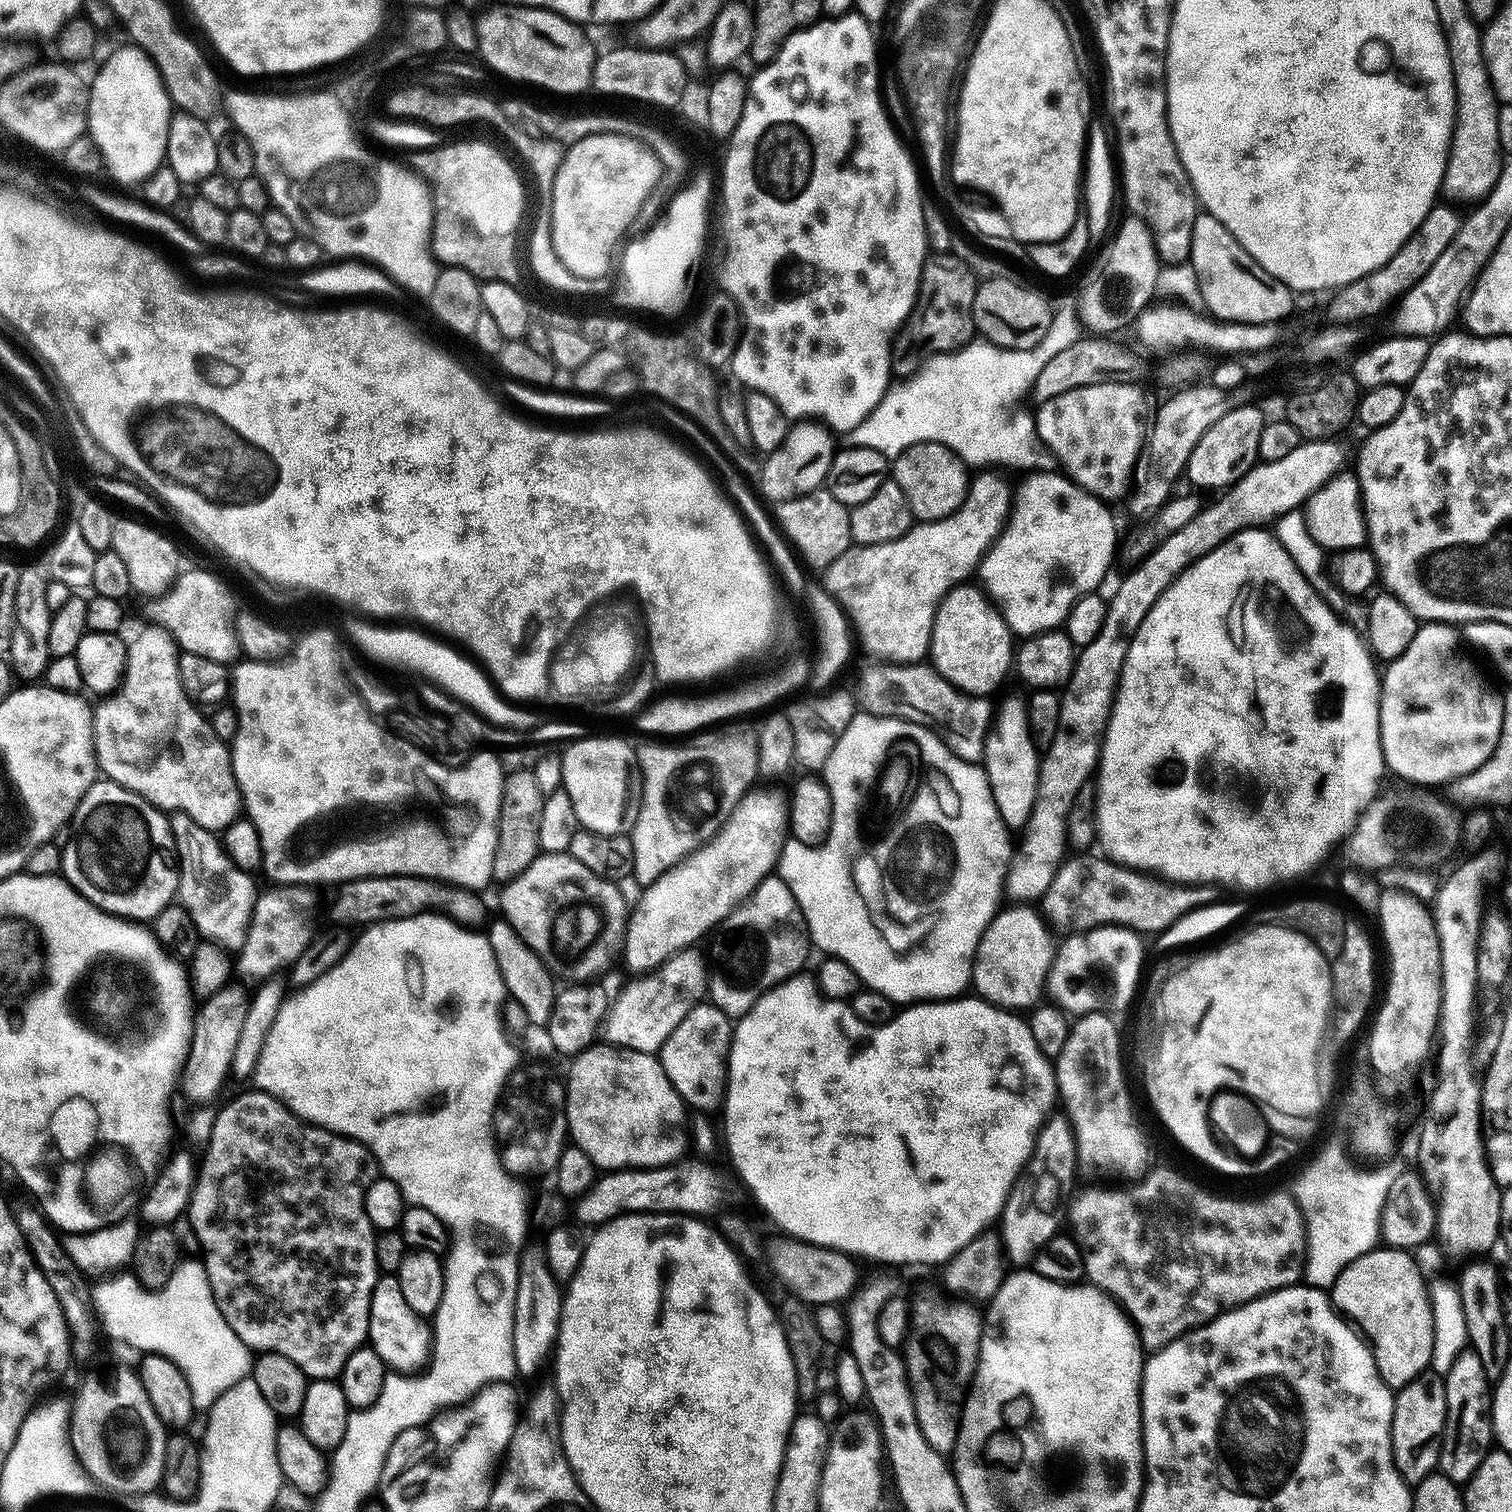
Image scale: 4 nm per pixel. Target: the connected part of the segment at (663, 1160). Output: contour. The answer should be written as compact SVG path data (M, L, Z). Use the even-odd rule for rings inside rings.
M600 1042L577 1053L569 1064L565 1079L569 1137L575 1147L589 1155L597 1169L605 1172L623 1168L660 1168L677 1163L685 1155L684 1150L688 1148L688 1132L683 1124L686 1105L667 1078L659 1057Z

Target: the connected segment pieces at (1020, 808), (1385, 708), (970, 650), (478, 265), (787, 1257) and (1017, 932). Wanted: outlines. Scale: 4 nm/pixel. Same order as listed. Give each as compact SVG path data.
M1016 696L1005 698L994 727L989 731L988 741L984 744L982 767L988 775L990 790L1002 814L1002 822L1009 830L1023 830L1028 825L1030 814L1034 810L1034 798L1038 794L1038 774L1040 773L1041 753L1028 729L1028 705Z
M1424 622L1417 627L1410 646L1397 660L1387 661L1380 685L1380 741L1384 762L1389 773L1404 780L1414 780L1418 786L1444 784L1447 780L1459 781L1469 776L1478 766L1491 758L1498 746L1504 721L1504 702L1501 693L1495 692L1480 677L1480 672L1460 656L1456 638L1447 625Z
M965 582L951 588L938 606L932 627L930 664L937 674L960 691L988 698L1007 678L1008 672L1010 676L1014 664L1014 637L983 587L973 584Z
M468 140L466 142L456 142L446 146L440 144L429 149L413 151L406 160L412 172L416 173L428 185L432 194L432 254L441 265L454 268L464 268L470 275L479 278L481 281L501 280L508 283L516 277L516 270L512 267L511 251L518 245L517 239L512 238L516 227L520 224L520 219L524 216L524 184L520 181L520 176L515 168L504 158L503 154L492 145L478 140Z
M780 1238L776 1244L776 1253L772 1256L772 1268L777 1272L773 1273L783 1287L791 1295L813 1306L822 1304L840 1306L851 1301L862 1284L859 1266L861 1267L845 1252L836 1252L833 1248L819 1248L816 1244L793 1242L788 1238Z
M1024 902L1008 907L996 913L978 942L972 959L971 987L974 992L976 988L975 995L979 999L997 1008L1032 1010L1041 1003L1040 995L1045 995L1048 972L1058 944L1055 939L1052 941L1053 929L1039 911L1036 913L1032 909L1035 907Z

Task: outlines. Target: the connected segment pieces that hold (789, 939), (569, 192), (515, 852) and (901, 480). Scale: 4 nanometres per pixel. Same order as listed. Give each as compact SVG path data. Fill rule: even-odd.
M769 874L746 900L741 900L738 907L716 925L707 944L707 995L729 1018L739 1018L751 1010L764 992L803 969L800 967L808 960L810 937L808 923L790 886L779 875Z
M603 132L582 138L569 147L554 178L552 193L552 241L558 258L566 270L574 270L576 276L599 280L607 277L608 267L613 267L612 251L616 243L626 236L631 220L638 214L643 200L653 191L662 178L662 169L655 155L637 140Z
M522 771L510 773L504 777L502 786L502 802L500 803L500 817L498 818L498 846L494 850L494 870L492 871L493 881L512 881L534 862L536 856L541 855L538 846L538 826L542 823L542 806L546 793L538 790L538 782L534 778L532 771Z
M915 444L891 461L890 476L902 486L913 517L923 522L941 520L962 506L968 493L970 468L944 444Z

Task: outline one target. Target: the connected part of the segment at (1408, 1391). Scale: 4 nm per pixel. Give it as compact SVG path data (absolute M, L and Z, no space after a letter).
M1423 1372L1394 1396L1392 1453L1398 1474L1410 1486L1421 1484L1437 1471L1440 1462L1440 1436L1446 1422L1446 1386L1439 1372Z

